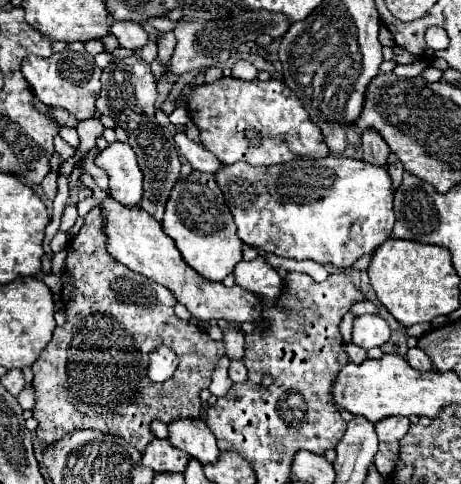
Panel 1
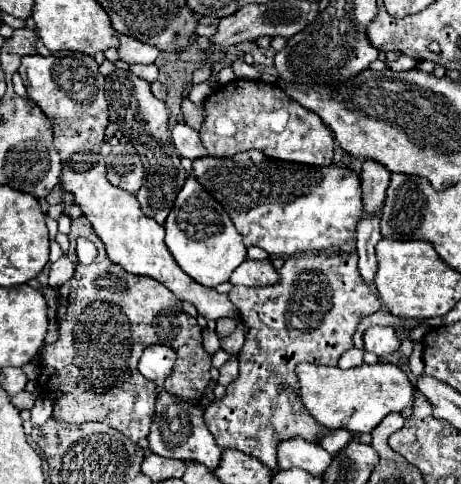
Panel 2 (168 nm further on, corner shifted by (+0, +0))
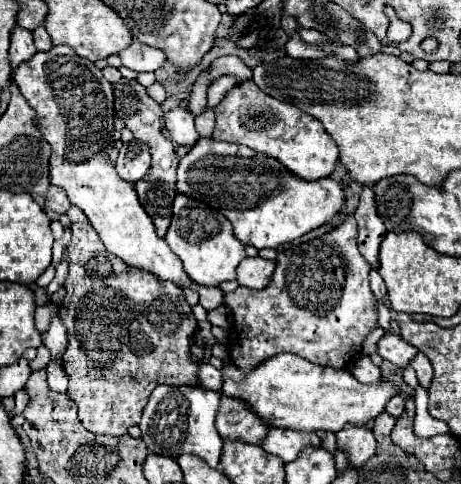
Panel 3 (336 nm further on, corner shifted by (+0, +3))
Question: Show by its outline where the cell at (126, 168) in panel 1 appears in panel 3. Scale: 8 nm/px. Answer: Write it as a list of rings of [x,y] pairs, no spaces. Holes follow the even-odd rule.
[[[132,139],[120,147],[120,155],[116,161],[116,173],[130,183],[140,181],[150,169],[150,149],[146,143]]]

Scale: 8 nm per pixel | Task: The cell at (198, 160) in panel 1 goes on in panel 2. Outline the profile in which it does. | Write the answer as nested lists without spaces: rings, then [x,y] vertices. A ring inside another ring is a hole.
[[[176,124],[172,128],[172,142],[178,148],[182,158],[196,160],[196,158],[208,156],[208,150],[202,146],[202,140],[200,140],[198,132],[194,128],[186,126],[186,124]]]

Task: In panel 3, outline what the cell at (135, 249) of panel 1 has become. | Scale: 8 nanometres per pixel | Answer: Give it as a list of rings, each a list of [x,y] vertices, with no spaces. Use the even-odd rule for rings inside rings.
[[[52,47],[48,53],[36,53],[30,61],[20,63],[12,71],[12,77],[36,111],[36,127],[52,147],[50,183],[64,189],[70,203],[84,211],[106,249],[132,267],[146,269],[178,287],[196,289],[204,309],[222,305],[224,295],[218,287],[194,285],[188,275],[184,275],[180,261],[170,251],[168,243],[156,235],[152,219],[148,219],[146,211],[140,207],[134,183],[120,179],[114,171],[108,159],[114,147],[114,91],[102,71],[92,61],[78,57],[66,47]]]

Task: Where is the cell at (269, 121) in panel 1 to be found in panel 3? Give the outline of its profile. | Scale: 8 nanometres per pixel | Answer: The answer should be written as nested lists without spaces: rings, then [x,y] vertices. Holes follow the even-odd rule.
[[[240,81],[238,85],[234,85],[214,107],[214,113],[216,127],[212,139],[246,145],[254,151],[262,151],[274,159],[280,159],[280,163],[298,179],[316,181],[334,173],[338,147],[324,131],[322,123],[290,103],[282,103],[278,99],[272,99],[270,95],[264,95],[264,91],[256,87],[256,83]]]

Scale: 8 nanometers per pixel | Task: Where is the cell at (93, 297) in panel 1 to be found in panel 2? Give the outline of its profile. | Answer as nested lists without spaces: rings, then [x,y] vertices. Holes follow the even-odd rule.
[[[80,216],[72,220],[70,228],[70,252],[68,258],[74,262],[76,270],[74,276],[64,282],[58,288],[58,340],[54,344],[46,344],[40,350],[40,378],[38,386],[42,394],[58,394],[54,396],[54,420],[62,422],[104,422],[112,426],[114,430],[122,432],[132,442],[138,442],[140,438],[146,438],[150,434],[150,426],[154,420],[154,404],[158,400],[158,386],[154,382],[148,382],[142,374],[138,374],[138,360],[142,356],[142,350],[152,344],[168,344],[176,350],[178,360],[174,366],[174,372],[166,378],[164,390],[184,398],[190,404],[198,404],[208,382],[210,382],[210,368],[212,368],[212,356],[202,346],[202,330],[196,324],[196,318],[190,318],[182,312],[180,300],[164,288],[160,282],[148,278],[148,276],[132,276],[118,264],[112,264],[106,256],[102,240],[92,230],[92,224],[88,218]],[[88,238],[96,244],[98,256],[90,266],[82,266],[76,258],[76,240]]]

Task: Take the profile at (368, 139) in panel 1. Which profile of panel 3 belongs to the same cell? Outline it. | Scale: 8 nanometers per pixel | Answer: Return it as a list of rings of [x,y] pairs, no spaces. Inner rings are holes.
[[[362,187],[360,205],[354,213],[358,221],[358,247],[360,255],[366,259],[370,267],[378,267],[378,249],[386,235],[386,227],[382,219],[376,215],[376,205],[372,201],[372,187]]]

